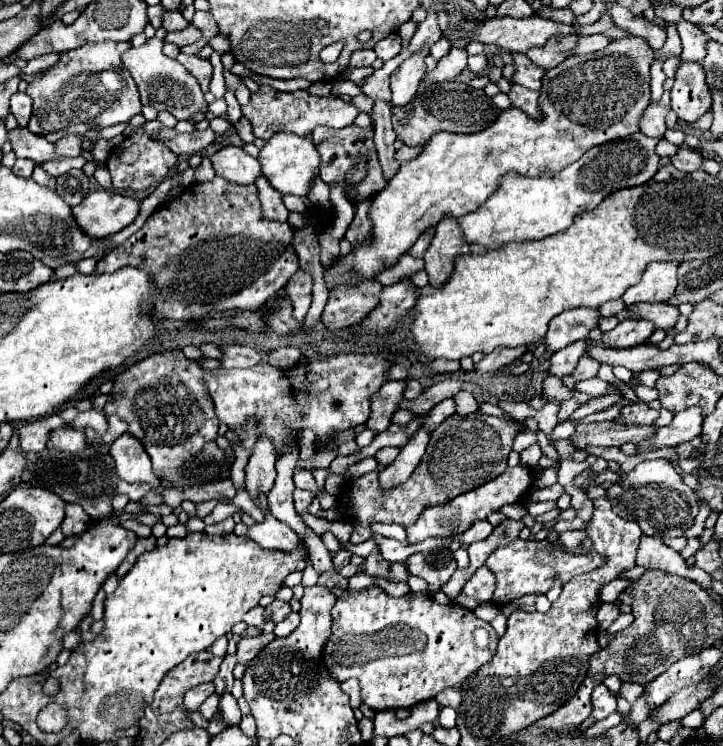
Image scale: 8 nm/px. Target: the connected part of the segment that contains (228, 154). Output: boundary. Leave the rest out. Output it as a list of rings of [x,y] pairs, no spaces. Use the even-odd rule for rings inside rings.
[[[224,147],[210,157],[216,175],[236,185],[250,185],[260,175],[258,159],[246,155],[240,147]]]

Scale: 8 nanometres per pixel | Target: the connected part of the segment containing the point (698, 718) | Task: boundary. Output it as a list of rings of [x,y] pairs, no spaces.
[[[695,709],[684,718],[680,720],[682,726],[691,728],[694,730],[699,729],[704,723],[704,716],[699,709]]]

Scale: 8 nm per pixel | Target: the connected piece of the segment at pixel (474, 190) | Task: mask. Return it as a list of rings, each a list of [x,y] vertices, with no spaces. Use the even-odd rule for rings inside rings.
[[[618,39],[608,43],[604,50],[589,54],[572,55],[554,69],[546,71],[544,83],[540,89],[540,109],[542,121],[534,121],[520,109],[504,109],[498,119],[486,127],[486,131],[478,131],[474,135],[454,135],[448,131],[438,131],[430,137],[424,151],[400,165],[400,171],[392,181],[382,189],[370,207],[370,219],[374,223],[372,231],[372,247],[356,247],[352,255],[340,257],[334,267],[326,273],[324,281],[332,289],[344,283],[344,271],[360,271],[362,279],[372,279],[378,271],[392,267],[400,255],[404,255],[412,243],[422,235],[428,227],[434,227],[444,217],[460,217],[470,211],[476,211],[492,191],[496,191],[500,177],[508,171],[516,171],[526,177],[542,177],[554,175],[562,167],[578,161],[590,147],[628,137],[638,131],[640,117],[650,103],[650,65],[654,61],[654,51],[640,39]]]

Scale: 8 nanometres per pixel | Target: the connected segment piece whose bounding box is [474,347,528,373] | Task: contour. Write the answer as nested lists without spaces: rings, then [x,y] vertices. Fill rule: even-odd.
[[[516,347],[516,349],[494,349],[494,351],[488,353],[482,361],[474,363],[474,369],[480,371],[480,373],[494,373],[494,371],[498,371],[498,369],[502,369],[502,367],[506,367],[506,365],[518,361],[518,359],[524,355],[526,349],[528,349],[528,347]]]

